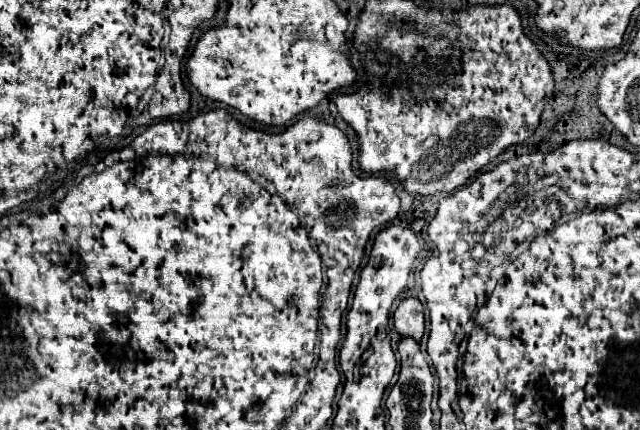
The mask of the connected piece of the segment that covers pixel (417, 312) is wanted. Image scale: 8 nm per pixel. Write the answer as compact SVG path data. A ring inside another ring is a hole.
M411 295L403 299L395 309L393 317L395 317L395 329L399 335L407 335L421 341L425 331L425 315L423 315L423 305L417 297Z

